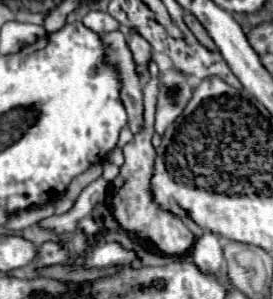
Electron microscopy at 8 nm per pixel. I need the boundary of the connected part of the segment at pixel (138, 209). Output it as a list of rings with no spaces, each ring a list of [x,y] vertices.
[[[154,59],[148,61],[148,71],[150,71],[150,77],[146,79],[146,85],[144,85],[144,121],[146,121],[146,127],[142,133],[136,133],[134,139],[130,143],[126,143],[122,149],[126,163],[122,165],[120,175],[111,183],[110,209],[113,216],[118,219],[118,223],[126,231],[136,233],[144,241],[146,239],[152,241],[166,255],[184,255],[192,247],[194,235],[188,231],[188,227],[182,223],[180,217],[162,209],[154,201],[154,195],[150,189],[150,181],[154,175],[154,157],[156,157],[156,151],[154,151],[150,139],[154,135],[154,109],[156,109],[156,95],[158,95],[158,65]]]

